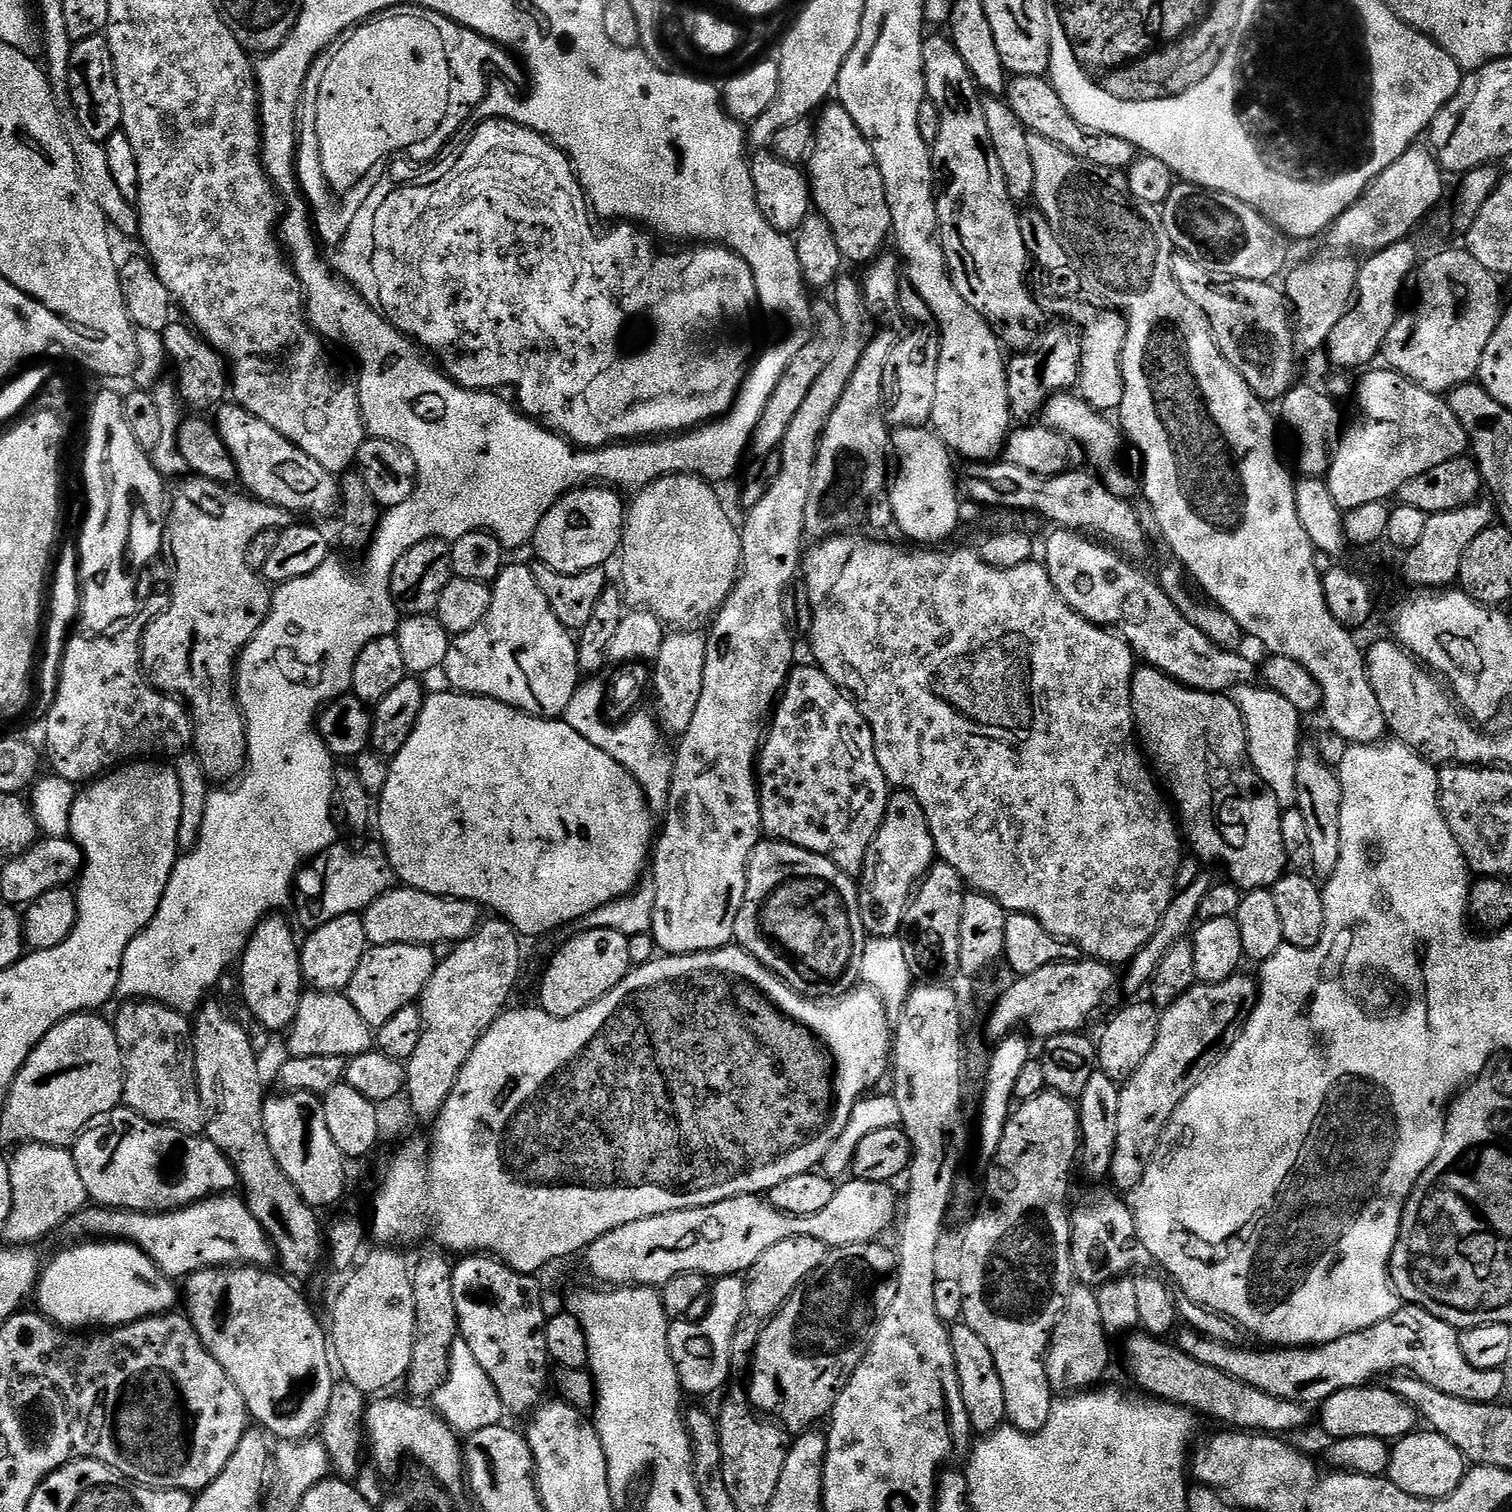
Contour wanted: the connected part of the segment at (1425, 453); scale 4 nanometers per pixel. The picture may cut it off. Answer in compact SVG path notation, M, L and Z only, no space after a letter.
M1387 367L1372 371L1361 375L1365 376L1356 392L1360 421L1353 428L1343 429L1326 473L1330 494L1341 510L1387 501L1387 496L1395 497L1408 479L1439 463L1463 457L1470 448L1466 430L1437 393L1428 392Z

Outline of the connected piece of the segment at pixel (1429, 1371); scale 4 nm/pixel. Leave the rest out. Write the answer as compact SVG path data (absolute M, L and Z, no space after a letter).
M1401 1306L1390 1318L1378 1322L1369 1328L1358 1330L1354 1334L1346 1334L1337 1340L1331 1340L1319 1346L1272 1346L1268 1352L1255 1352L1252 1348L1223 1344L1220 1340L1210 1340L1197 1332L1184 1330L1179 1333L1178 1347L1188 1356L1194 1357L1202 1366L1214 1366L1222 1370L1222 1374L1230 1374L1238 1382L1246 1386L1254 1386L1254 1390L1262 1390L1262 1394L1270 1394L1270 1398L1278 1398L1286 1402L1294 1402L1305 1406L1319 1406L1330 1394L1338 1394L1338 1390L1363 1388L1371 1385L1375 1376L1387 1377L1394 1372L1405 1372L1409 1376L1417 1376L1422 1382L1430 1382L1434 1390L1442 1390L1442 1394L1454 1394L1454 1398L1462 1398L1466 1402L1479 1404L1495 1404L1504 1392L1504 1372L1494 1370L1478 1370L1466 1362L1460 1345L1460 1332L1451 1328L1446 1322L1434 1318L1424 1308Z

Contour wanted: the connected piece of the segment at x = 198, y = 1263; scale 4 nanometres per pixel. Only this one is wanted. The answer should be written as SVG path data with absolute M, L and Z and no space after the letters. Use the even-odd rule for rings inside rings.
M213 1194L197 1204L171 1212L129 1212L118 1208L87 1206L67 1221L76 1238L103 1238L138 1246L169 1278L187 1278L203 1268L225 1266L268 1266L274 1249L264 1227L250 1214L248 1205L236 1194Z

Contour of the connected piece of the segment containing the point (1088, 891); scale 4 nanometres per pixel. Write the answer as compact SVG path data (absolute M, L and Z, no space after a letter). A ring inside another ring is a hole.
M860 534L829 536L827 540L819 541L815 546L809 547L802 560L802 583L808 588L810 606L812 607L810 639L812 639L813 658L811 657L811 659L814 661L815 667L822 669L830 678L830 682L837 684L841 692L851 697L856 708L866 718L866 722L874 734L874 746L878 754L878 766L882 766L882 774L887 778L889 785L893 789L903 790L914 798L918 798L918 802L926 814L926 822L930 826L930 834L934 838L937 857L943 863L954 866L954 870L958 870L958 874L963 878L965 885L971 891L981 892L990 898L994 898L994 902L1002 905L1005 912L1009 914L1024 912L1027 916L1038 918L1038 922L1042 922L1042 926L1046 926L1046 930L1050 934L1068 941L1069 944L1077 944L1085 957L1102 960L1105 964L1113 966L1127 965L1147 946L1152 935L1158 930L1158 926L1162 922L1162 918L1172 901L1174 895L1173 880L1182 859L1182 853L1180 853L1180 844L1182 848L1182 832L1178 827L1177 817L1174 815L1173 809L1170 807L1169 801L1166 799L1153 769L1146 763L1145 757L1142 755L1141 745L1138 743L1138 733L1132 718L1132 673L1134 671L1132 660L1134 661L1134 653L1127 639L1123 635L1109 630L1107 627L1092 624L1085 616L1080 616L1079 613L1075 612L1061 598L1054 586L1054 582L1050 580L1050 574L1043 563L1029 562L1022 566L995 568L987 564L980 557L979 551L973 549L972 552L968 548L956 548L953 552L936 552L940 550L929 550L924 546L908 546L912 547L908 549L895 548L892 544L879 544L876 540L863 540L862 537L856 535Z

